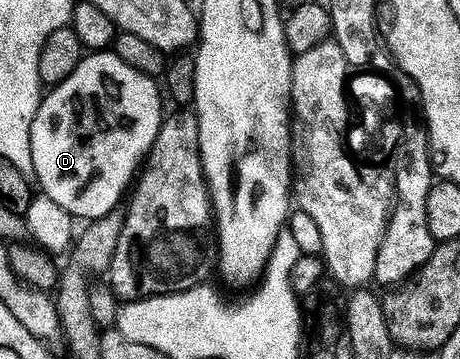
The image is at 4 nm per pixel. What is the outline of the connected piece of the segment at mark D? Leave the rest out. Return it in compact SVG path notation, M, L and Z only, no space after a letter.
M88 54L64 83L50 88L43 96L31 130L34 178L39 179L38 190L57 201L57 205L76 221L100 219L120 206L123 194L125 199L154 149L165 120L165 95L160 84L158 87L145 72L130 67L121 56L111 54Z

